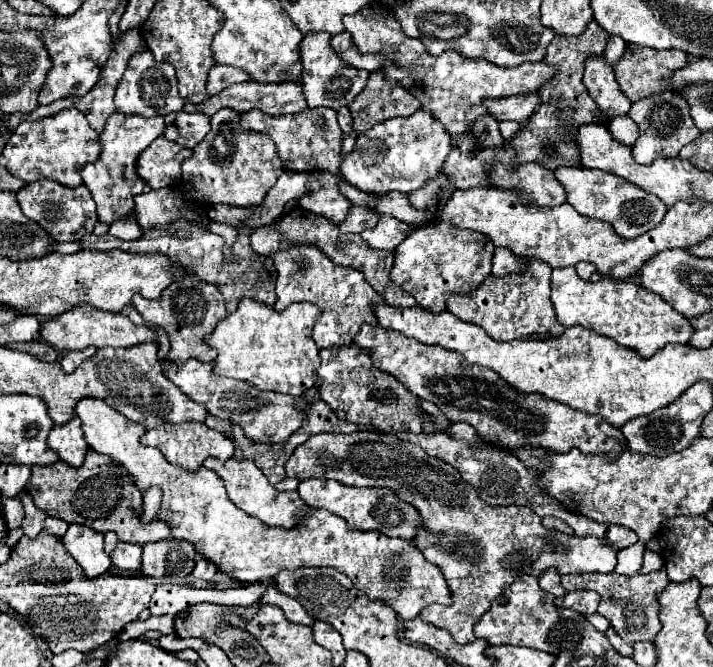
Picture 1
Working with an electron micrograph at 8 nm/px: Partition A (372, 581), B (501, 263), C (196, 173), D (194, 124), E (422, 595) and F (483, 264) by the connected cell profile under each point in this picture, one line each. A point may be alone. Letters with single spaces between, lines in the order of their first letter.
A E
B
C
D
F

